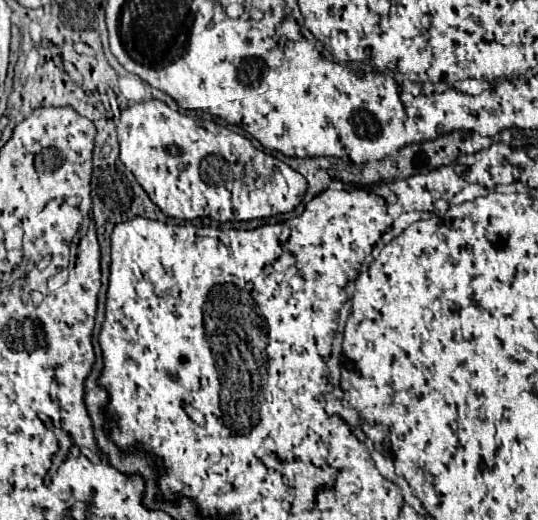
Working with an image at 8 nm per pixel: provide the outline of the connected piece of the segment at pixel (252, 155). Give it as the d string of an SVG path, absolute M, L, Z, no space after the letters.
M152 99L146 103L138 103L122 111L118 123L118 143L120 143L120 159L128 171L136 177L136 181L144 187L152 203L160 207L160 211L174 219L196 219L210 217L216 221L250 221L250 219L266 219L276 213L292 211L306 191L306 179L288 167L286 163L274 159L272 155L256 149L246 137L220 129L218 135L206 131L198 125L194 117L182 115L180 111L172 111L166 103Z

